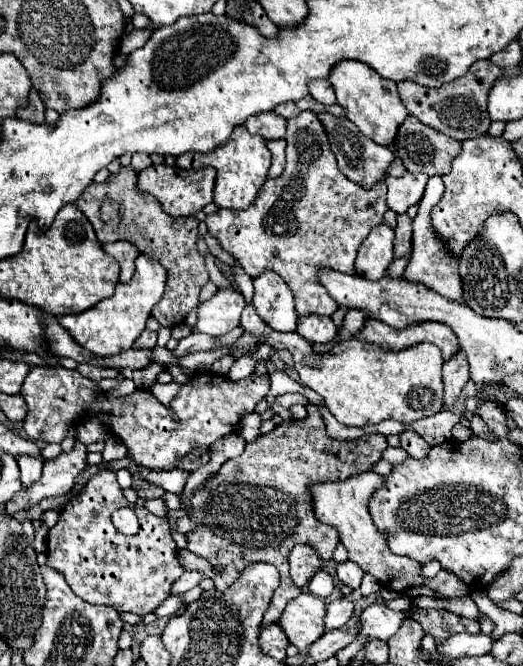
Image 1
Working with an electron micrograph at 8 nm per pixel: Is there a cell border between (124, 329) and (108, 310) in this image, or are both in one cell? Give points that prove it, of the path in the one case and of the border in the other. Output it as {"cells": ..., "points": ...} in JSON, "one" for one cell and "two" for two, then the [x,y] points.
{"cells":"one","points":[[116,320]]}

